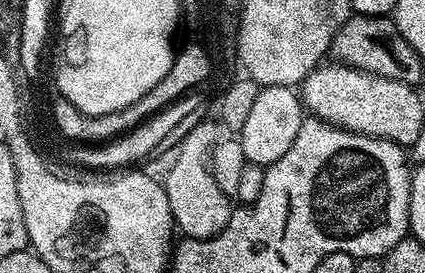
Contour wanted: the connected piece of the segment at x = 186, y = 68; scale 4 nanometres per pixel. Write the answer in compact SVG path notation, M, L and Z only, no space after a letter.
M181 45L172 59L170 72L166 72L166 76L162 76L162 80L158 80L158 84L154 84L154 88L150 88L146 96L138 96L134 104L126 104L126 108L118 108L118 112L105 114L87 114L80 110L76 114L76 120L50 120L51 125L62 137L69 138L67 141L72 144L101 144L121 137L172 103L179 101L189 92L200 88L196 86L209 80L212 73L205 62L204 54L201 54L201 49L196 50L196 48L197 46L192 46L192 50L187 50L184 45Z

